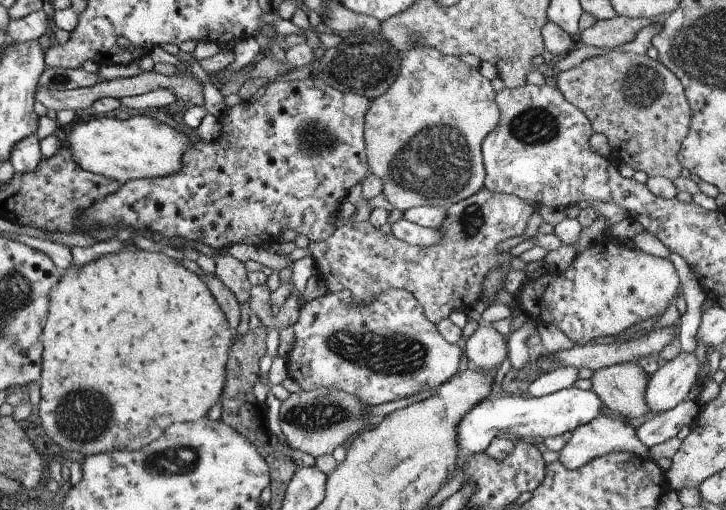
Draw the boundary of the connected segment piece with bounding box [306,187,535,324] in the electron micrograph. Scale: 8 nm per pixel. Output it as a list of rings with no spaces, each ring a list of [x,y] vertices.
[[[481,188],[476,194],[467,199],[451,204],[446,208],[440,226],[435,228],[440,233],[440,240],[430,246],[409,245],[394,238],[392,234],[381,234],[367,221],[349,223],[335,228],[334,232],[321,241],[309,241],[308,246],[319,282],[329,293],[348,290],[350,294],[349,305],[364,308],[371,304],[380,293],[387,290],[405,290],[413,296],[420,305],[426,320],[433,324],[447,319],[451,312],[471,310],[472,305],[482,300],[482,281],[490,271],[499,268],[505,274],[510,269],[508,251],[498,250],[498,245],[507,239],[517,239],[524,232],[527,219],[535,210],[517,196],[504,193],[495,193]]]

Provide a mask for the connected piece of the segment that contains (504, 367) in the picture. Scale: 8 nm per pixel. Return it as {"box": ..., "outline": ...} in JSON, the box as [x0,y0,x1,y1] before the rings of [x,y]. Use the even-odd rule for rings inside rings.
{"box":[454,356,603,454],"outline":[[[506,356],[495,372],[488,397],[469,409],[456,425],[454,436],[457,449],[461,452],[468,450],[474,454],[481,453],[488,448],[493,438],[502,436],[509,436],[514,440],[560,436],[564,432],[573,431],[577,426],[589,423],[603,409],[600,399],[592,391],[573,387],[560,389],[541,397],[521,398],[521,396],[506,395],[501,398],[499,387],[510,368]]]}

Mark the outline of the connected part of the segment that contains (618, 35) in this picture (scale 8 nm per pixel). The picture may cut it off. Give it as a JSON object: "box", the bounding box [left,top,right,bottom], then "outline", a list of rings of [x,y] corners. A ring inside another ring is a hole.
{"box":[575,15,650,48],"outline":[[[618,15],[605,21],[596,20],[593,26],[580,32],[575,43],[598,48],[619,46],[632,41],[636,33],[650,23],[647,19],[629,19]]]}

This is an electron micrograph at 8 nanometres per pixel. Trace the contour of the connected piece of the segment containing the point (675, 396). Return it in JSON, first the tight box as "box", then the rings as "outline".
{"box":[644,353,697,413],"outline":[[[694,353],[680,354],[666,361],[661,368],[648,376],[644,402],[651,413],[663,413],[686,400],[696,381],[697,361]]]}

